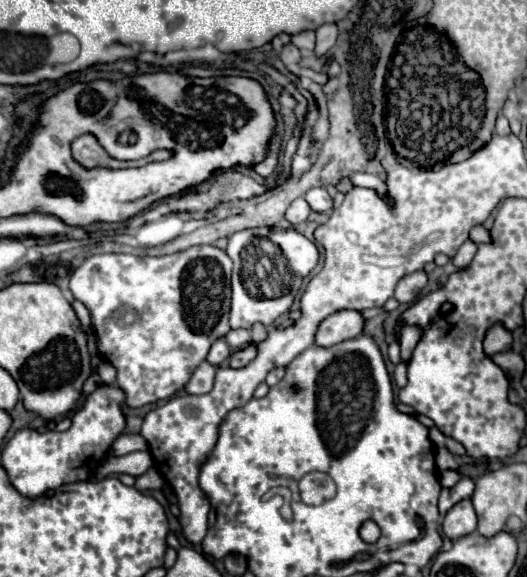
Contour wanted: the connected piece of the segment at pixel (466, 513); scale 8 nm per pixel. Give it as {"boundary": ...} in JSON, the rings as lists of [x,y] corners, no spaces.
{"boundary":[[[470,498],[460,500],[450,512],[444,516],[442,530],[450,540],[458,540],[460,536],[468,536],[476,530],[476,512],[472,508]]]}

